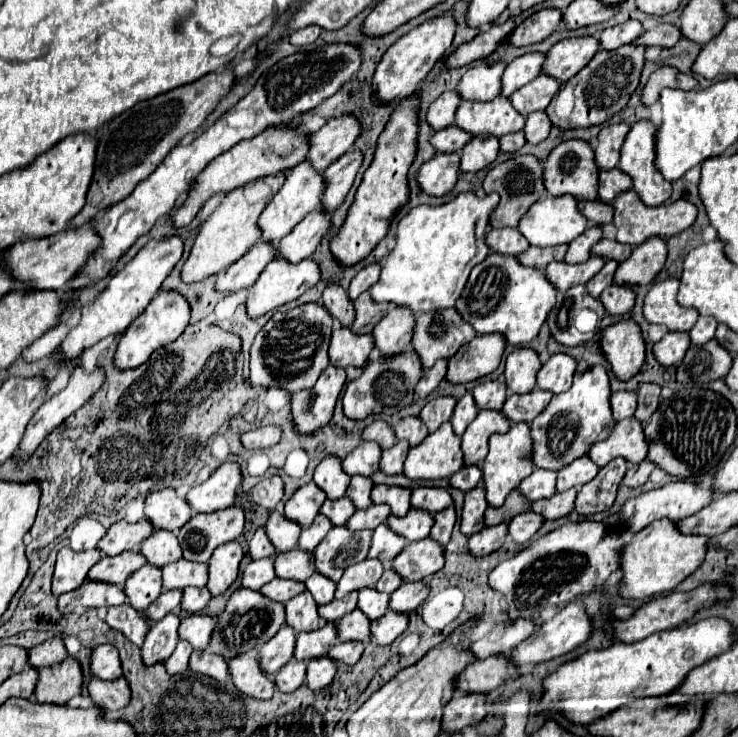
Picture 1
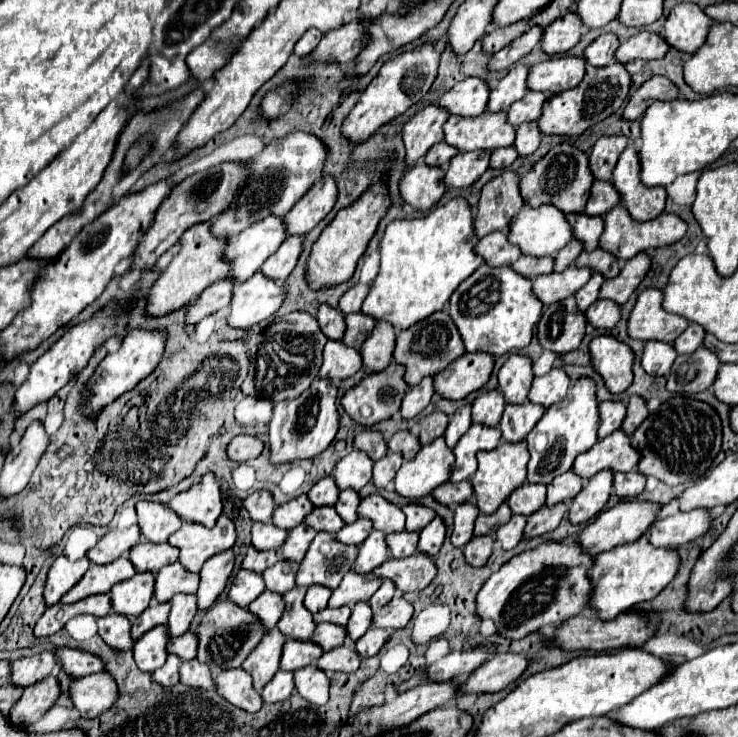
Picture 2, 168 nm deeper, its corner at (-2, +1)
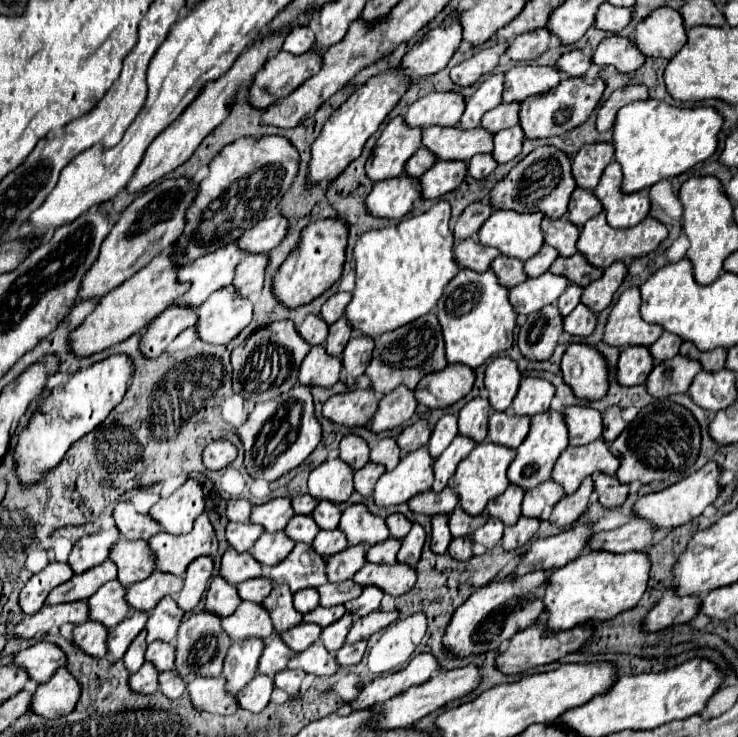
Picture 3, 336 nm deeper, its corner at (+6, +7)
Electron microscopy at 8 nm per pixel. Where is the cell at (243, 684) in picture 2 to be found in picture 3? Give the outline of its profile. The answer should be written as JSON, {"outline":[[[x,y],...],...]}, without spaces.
{"outline":[[[196,676],[188,682],[188,694],[192,704],[200,710],[214,714],[236,714],[238,700],[226,690],[226,678],[222,676]]]}

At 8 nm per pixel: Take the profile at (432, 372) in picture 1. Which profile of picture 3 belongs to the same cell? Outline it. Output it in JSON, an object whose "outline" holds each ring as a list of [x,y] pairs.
{"outline":[[[398,386],[394,392],[386,394],[380,404],[378,410],[370,422],[370,428],[374,432],[382,432],[382,430],[392,430],[400,424],[404,424],[406,420],[412,418],[412,414],[416,412],[416,396],[414,390],[410,390],[408,386]]]}

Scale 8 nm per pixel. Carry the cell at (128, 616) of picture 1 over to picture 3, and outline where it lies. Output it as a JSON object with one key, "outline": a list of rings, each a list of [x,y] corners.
{"outline":[[[86,620],[84,624],[78,624],[74,628],[76,646],[80,646],[90,656],[98,656],[98,658],[106,656],[108,652],[106,640],[108,640],[108,628],[104,628],[96,620]]]}

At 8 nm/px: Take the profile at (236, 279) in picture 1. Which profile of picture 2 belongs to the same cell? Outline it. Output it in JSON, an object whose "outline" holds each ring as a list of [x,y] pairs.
{"outline":[[[224,278],[212,286],[208,286],[196,298],[196,302],[192,302],[186,308],[186,326],[196,326],[208,314],[214,314],[214,312],[226,308],[232,300],[232,288],[234,288],[234,284],[230,282],[230,278]]]}

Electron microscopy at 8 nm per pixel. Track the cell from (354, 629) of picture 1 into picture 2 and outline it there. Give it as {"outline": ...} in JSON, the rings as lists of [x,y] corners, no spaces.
{"outline":[[[328,622],[318,624],[312,634],[312,642],[318,642],[318,646],[322,646],[322,650],[332,650],[334,646],[342,646],[344,640],[346,640],[346,628],[328,624]]]}

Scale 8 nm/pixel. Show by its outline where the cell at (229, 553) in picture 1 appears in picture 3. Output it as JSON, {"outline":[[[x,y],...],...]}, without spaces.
{"outline":[[[200,556],[198,560],[190,562],[190,568],[186,570],[186,576],[184,576],[184,588],[176,598],[180,608],[184,608],[184,610],[196,608],[196,604],[200,602],[200,598],[206,590],[208,580],[212,578],[212,572],[214,572],[212,556]]]}

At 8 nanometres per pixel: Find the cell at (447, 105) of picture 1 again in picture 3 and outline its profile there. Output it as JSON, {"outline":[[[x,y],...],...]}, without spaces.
{"outline":[[[404,116],[392,118],[374,146],[372,162],[366,164],[368,178],[380,182],[402,174],[406,160],[420,146],[422,146],[422,128],[406,124]]]}

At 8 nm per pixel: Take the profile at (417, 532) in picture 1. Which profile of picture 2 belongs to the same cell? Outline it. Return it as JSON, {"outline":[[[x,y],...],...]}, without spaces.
{"outline":[[[406,530],[398,532],[398,534],[388,534],[386,544],[388,544],[392,558],[406,558],[406,556],[412,556],[416,552],[418,534],[406,532]]]}

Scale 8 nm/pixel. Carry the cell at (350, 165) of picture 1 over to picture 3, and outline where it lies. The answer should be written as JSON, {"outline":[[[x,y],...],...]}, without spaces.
{"outline":[[[276,212],[272,218],[266,218],[254,228],[250,228],[250,232],[244,232],[238,244],[248,252],[270,252],[284,240],[284,236],[288,234],[288,228],[290,228],[288,216],[284,216],[282,212]]]}

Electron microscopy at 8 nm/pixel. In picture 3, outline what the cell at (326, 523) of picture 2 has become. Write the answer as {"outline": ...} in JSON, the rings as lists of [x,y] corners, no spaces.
{"outline":[[[296,514],[288,526],[284,528],[286,536],[290,536],[294,542],[306,542],[306,544],[312,544],[312,540],[316,538],[316,534],[320,532],[318,524],[314,522],[314,518],[308,514],[308,516],[302,516],[302,514]]]}

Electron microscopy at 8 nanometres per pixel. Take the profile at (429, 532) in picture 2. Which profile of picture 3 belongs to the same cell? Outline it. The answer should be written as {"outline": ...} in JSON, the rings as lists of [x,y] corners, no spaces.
{"outline":[[[412,524],[412,530],[408,532],[408,536],[402,540],[402,548],[398,552],[398,560],[406,562],[410,566],[416,566],[422,554],[426,542],[426,530],[422,524]]]}

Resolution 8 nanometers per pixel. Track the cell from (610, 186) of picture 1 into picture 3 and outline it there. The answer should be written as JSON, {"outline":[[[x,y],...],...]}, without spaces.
{"outline":[[[576,188],[572,192],[570,206],[568,206],[568,220],[572,220],[578,226],[584,226],[584,222],[596,216],[600,210],[602,210],[602,204],[600,200],[596,200],[596,196],[590,190]]]}

